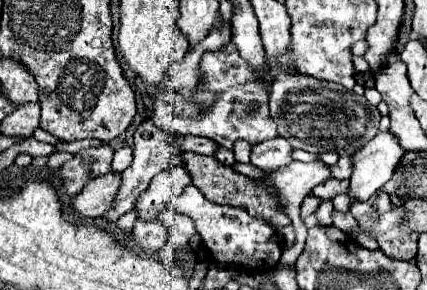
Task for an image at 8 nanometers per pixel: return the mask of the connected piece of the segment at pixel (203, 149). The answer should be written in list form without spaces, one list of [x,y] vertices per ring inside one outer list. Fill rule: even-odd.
[[[188,136],[188,138],[182,138],[182,142],[178,142],[182,146],[188,146],[188,152],[196,152],[196,154],[204,154],[204,156],[212,156],[216,150],[218,150],[218,144],[212,144],[210,138],[194,138],[194,136]]]

